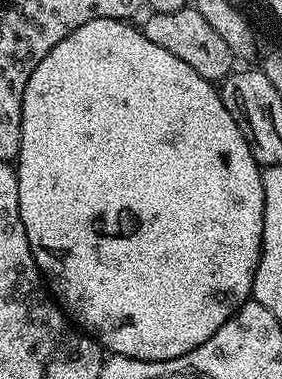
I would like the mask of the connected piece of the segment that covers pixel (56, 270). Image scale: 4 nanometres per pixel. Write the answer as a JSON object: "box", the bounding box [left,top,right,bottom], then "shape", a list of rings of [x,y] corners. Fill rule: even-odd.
{"box":[17,20,263,360],"shape":[[[122,20],[89,22],[57,42],[57,46],[45,54],[37,70],[33,70],[23,95],[23,134],[19,137],[17,157],[19,209],[31,253],[46,287],[64,313],[86,335],[117,356],[134,360],[172,360],[189,354],[189,350],[197,350],[201,342],[209,342],[251,296],[257,262],[263,252],[263,173],[233,114],[225,110],[219,88],[212,81],[201,78],[193,66],[169,54],[169,50],[161,50],[161,46],[149,42],[138,27],[131,26]]]}

